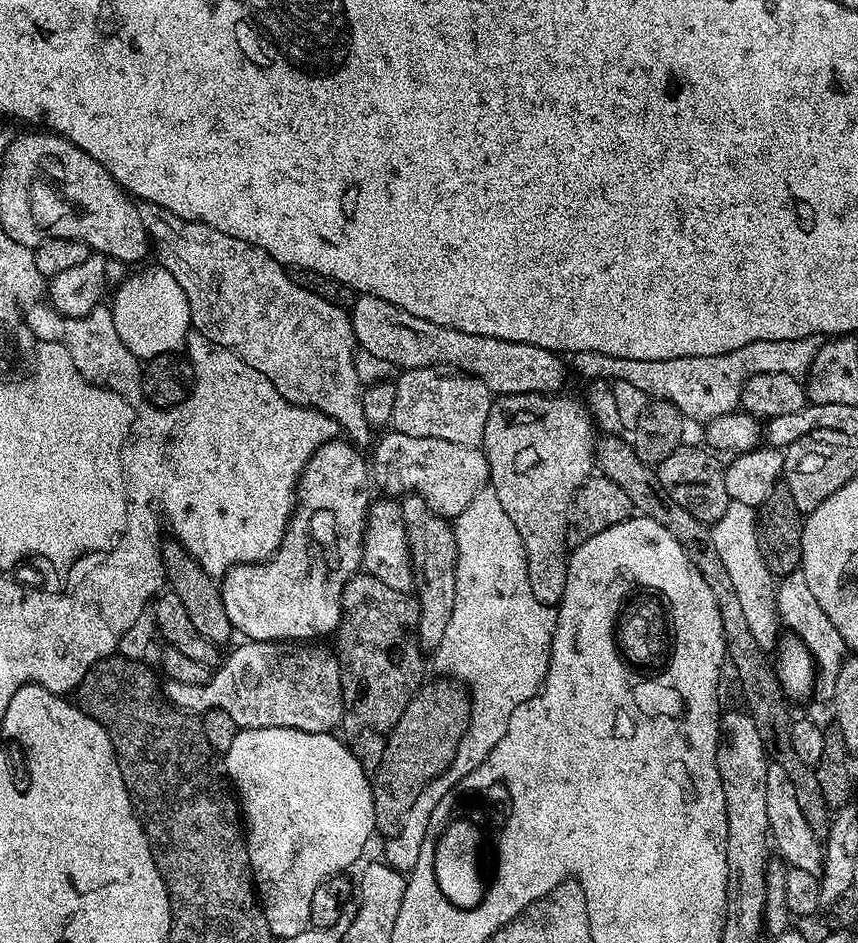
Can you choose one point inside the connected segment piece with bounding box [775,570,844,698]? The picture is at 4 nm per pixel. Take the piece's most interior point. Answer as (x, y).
(795, 604)

